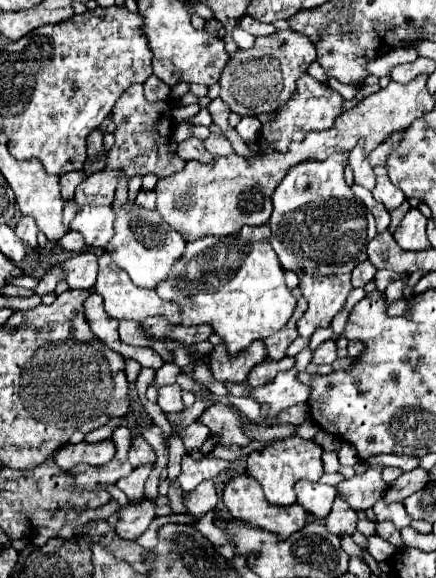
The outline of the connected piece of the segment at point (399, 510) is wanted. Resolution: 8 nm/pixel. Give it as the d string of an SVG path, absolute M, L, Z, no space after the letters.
M385 498L377 500L373 506L373 512L377 520L391 520L399 530L405 526L411 526L413 518L409 518L403 502L385 502Z

